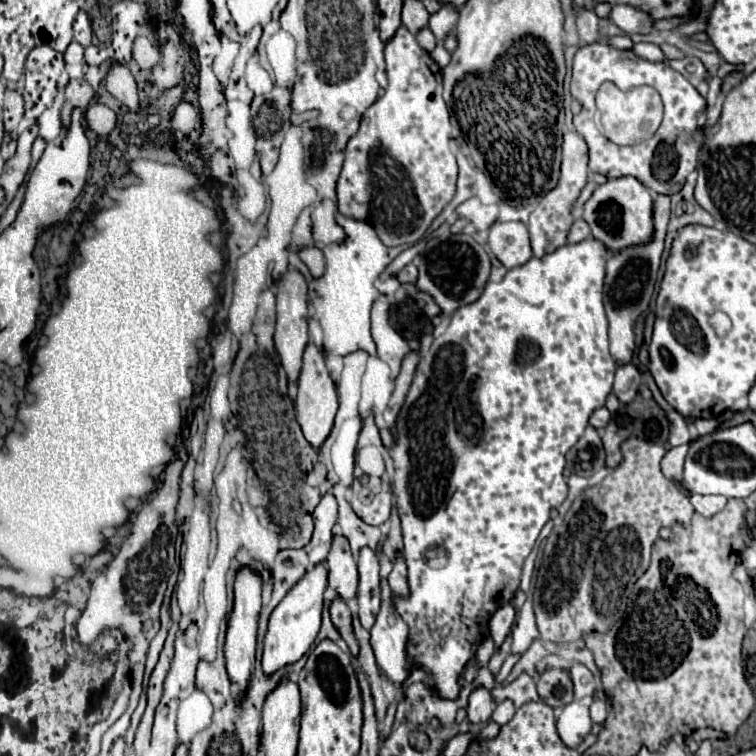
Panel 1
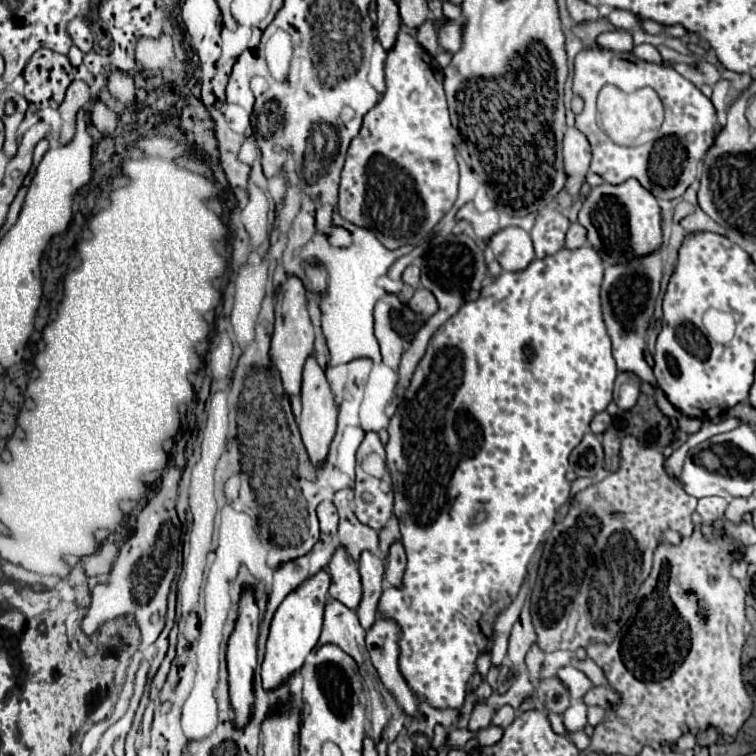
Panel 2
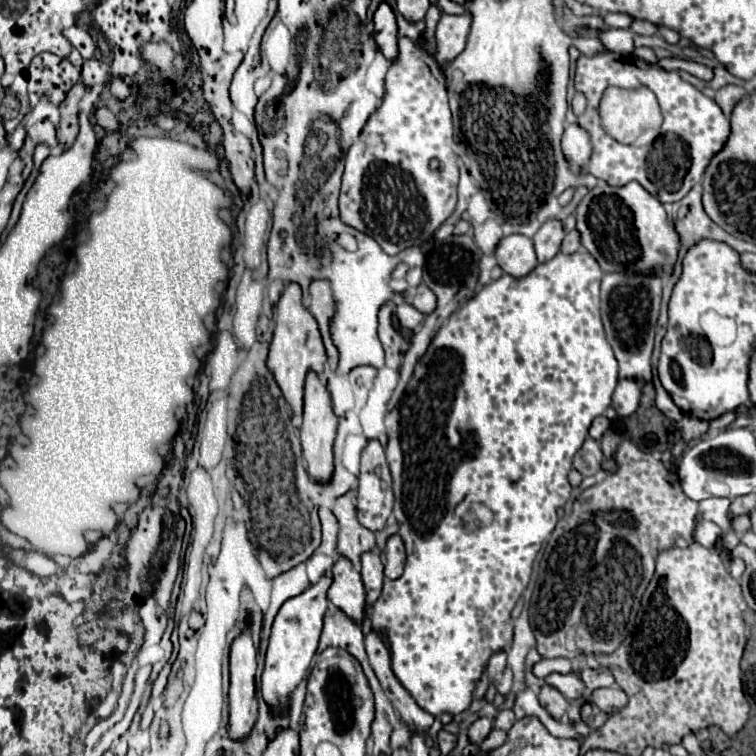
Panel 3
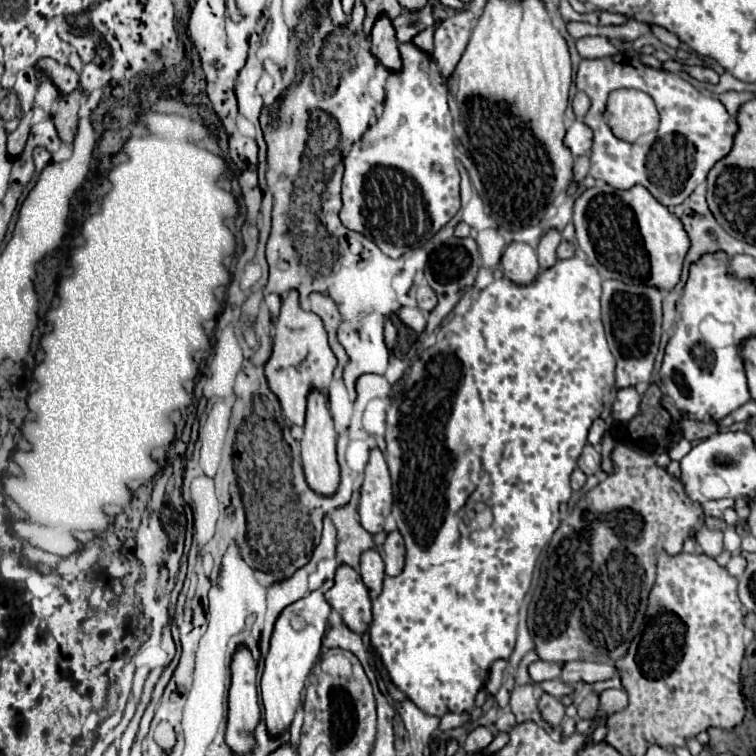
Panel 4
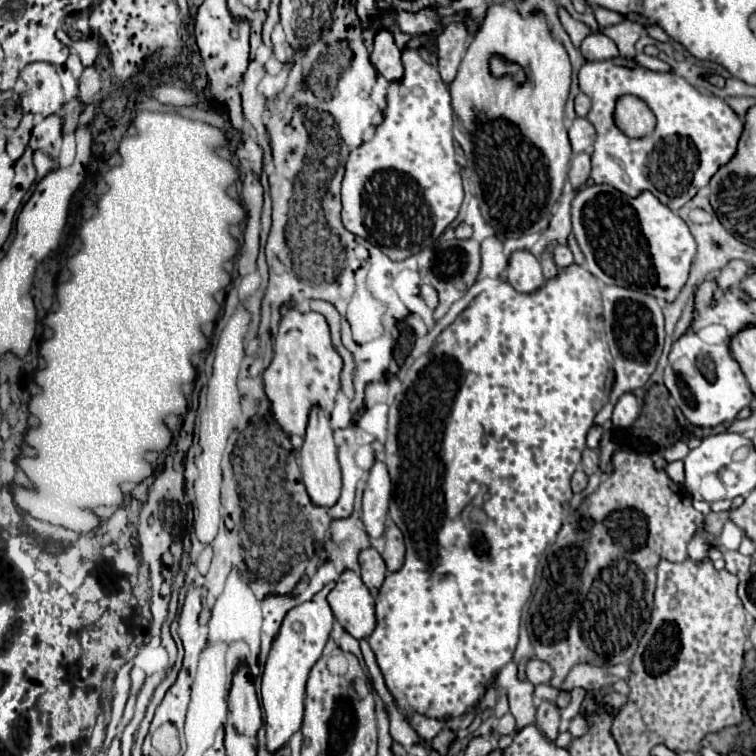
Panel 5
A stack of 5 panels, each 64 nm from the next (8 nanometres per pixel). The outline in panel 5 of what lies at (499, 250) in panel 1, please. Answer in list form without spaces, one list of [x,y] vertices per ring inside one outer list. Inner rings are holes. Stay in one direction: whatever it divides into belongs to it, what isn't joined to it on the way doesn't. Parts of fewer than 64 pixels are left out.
[[[514,252],[508,264],[508,282],[518,292],[536,292],[544,286],[542,266],[530,252]]]

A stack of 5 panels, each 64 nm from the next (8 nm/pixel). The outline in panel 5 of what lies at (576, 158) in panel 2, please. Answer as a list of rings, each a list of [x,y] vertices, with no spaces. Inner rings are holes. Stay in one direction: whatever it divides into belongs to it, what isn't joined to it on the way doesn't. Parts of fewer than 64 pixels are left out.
[[[576,118],[568,130],[568,136],[574,152],[590,152],[596,140],[596,130],[588,124],[588,118]]]

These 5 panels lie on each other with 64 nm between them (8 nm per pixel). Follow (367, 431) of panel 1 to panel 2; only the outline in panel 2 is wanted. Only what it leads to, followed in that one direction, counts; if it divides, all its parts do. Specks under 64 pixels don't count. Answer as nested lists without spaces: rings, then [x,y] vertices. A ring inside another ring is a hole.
[[[374,432],[366,434],[362,446],[358,448],[358,464],[362,464],[368,454],[378,454],[380,458],[384,458],[384,446],[382,446],[378,434],[374,434]]]

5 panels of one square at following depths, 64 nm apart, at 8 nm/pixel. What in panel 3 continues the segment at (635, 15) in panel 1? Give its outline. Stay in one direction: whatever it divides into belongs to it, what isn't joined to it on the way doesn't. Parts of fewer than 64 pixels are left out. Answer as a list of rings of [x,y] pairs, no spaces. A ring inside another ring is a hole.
[[[606,14],[604,16],[604,24],[608,28],[628,28],[632,22],[632,18],[628,14]]]

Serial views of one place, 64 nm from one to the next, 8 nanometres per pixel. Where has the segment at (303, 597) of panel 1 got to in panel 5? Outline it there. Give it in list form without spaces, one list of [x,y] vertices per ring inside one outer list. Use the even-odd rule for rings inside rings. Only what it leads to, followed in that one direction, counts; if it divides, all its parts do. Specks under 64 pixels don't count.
[[[334,582],[326,584],[310,602],[304,602],[286,614],[282,628],[272,644],[270,656],[266,660],[266,666],[262,672],[262,706],[264,706],[264,716],[266,716],[264,718],[266,720],[266,748],[270,754],[276,754],[280,748],[284,748],[302,726],[308,672],[316,664],[316,660],[322,656],[322,650],[332,634],[334,616],[326,600],[332,588],[334,588]]]

